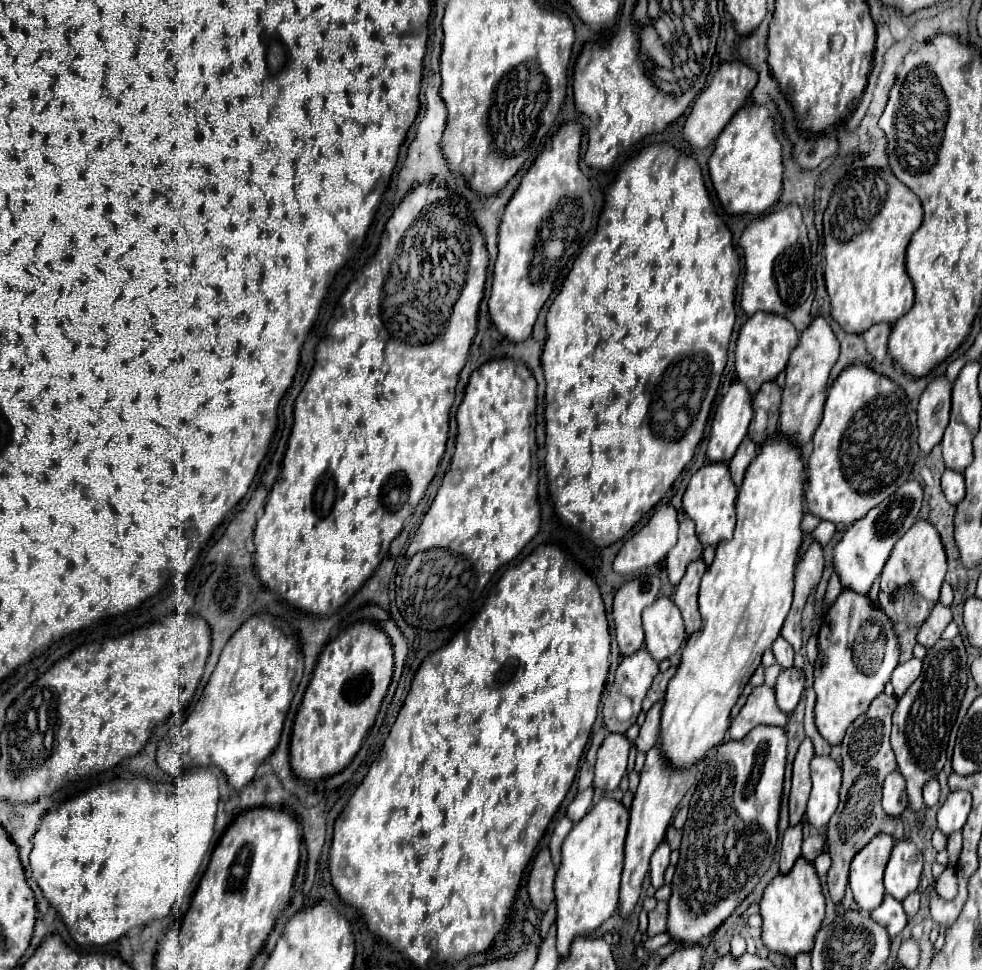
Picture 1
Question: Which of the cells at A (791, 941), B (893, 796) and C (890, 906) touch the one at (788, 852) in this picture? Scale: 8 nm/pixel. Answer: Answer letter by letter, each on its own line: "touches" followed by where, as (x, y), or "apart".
A: touches (791, 869)
B: apart
C: apart

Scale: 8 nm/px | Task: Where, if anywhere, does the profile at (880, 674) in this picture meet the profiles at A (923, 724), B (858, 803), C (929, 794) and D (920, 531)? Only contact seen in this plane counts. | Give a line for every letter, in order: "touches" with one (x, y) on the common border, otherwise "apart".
A: apart
B: touches (859, 715)
C: apart
D: touches (886, 615)

